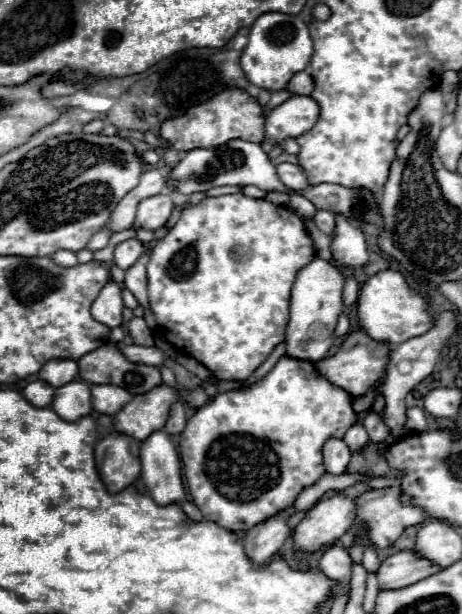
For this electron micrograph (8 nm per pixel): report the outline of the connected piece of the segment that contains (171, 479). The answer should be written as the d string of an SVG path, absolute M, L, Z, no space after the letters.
M155 431L141 443L141 481L157 505L185 501L181 461L165 431Z

